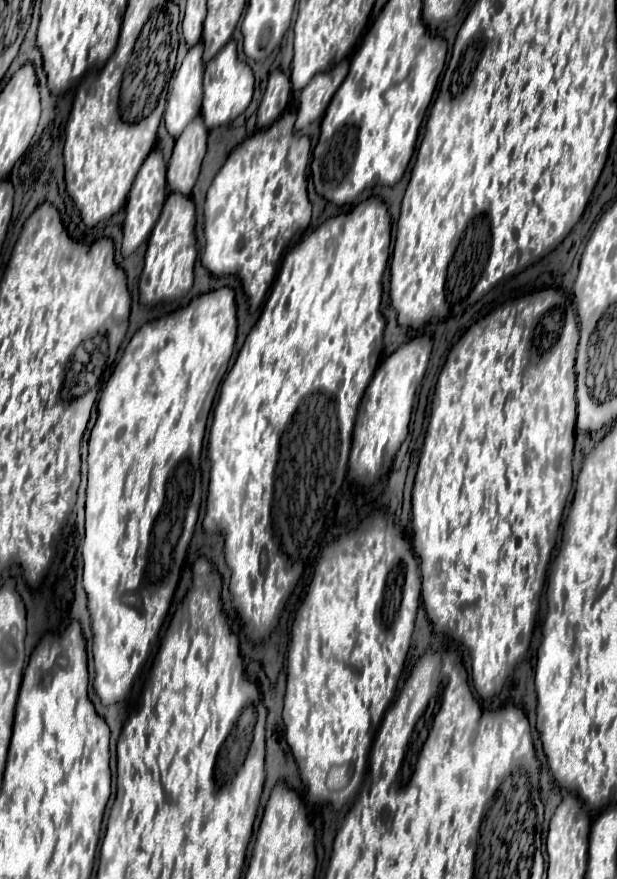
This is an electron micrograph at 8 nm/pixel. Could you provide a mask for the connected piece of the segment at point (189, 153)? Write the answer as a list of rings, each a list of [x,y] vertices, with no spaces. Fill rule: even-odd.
[[[197,115],[183,133],[175,139],[173,155],[167,167],[167,185],[171,191],[189,195],[197,175],[201,161],[207,149],[207,127],[203,119]]]

